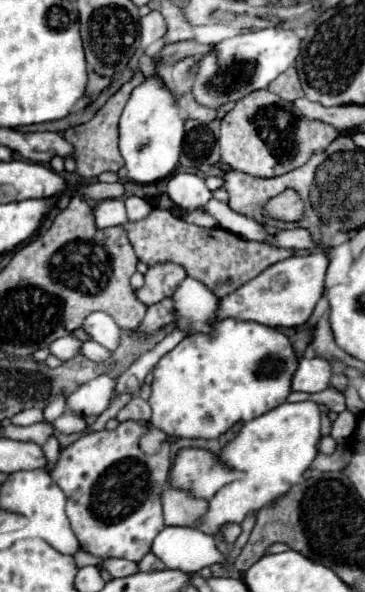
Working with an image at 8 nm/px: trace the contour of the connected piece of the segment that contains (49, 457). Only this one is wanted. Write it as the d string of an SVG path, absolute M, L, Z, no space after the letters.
M48 438L48 442L42 446L44 450L44 456L46 456L46 470L50 472L52 466L58 462L60 458L60 446L58 446L58 440L56 438Z

